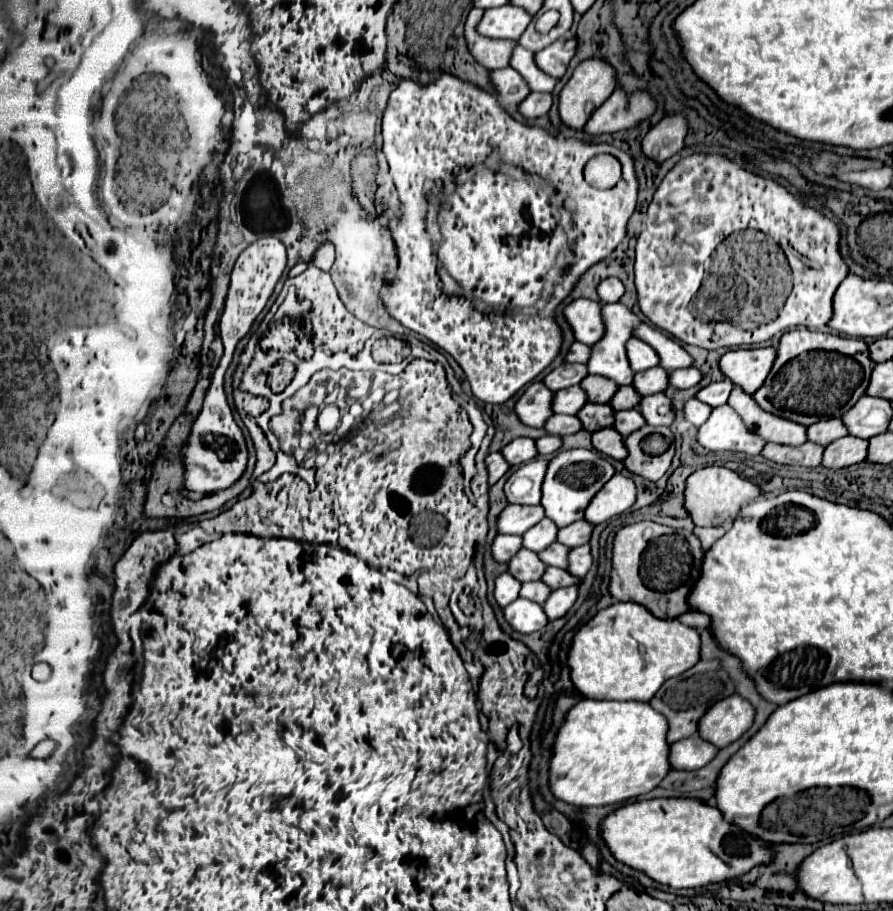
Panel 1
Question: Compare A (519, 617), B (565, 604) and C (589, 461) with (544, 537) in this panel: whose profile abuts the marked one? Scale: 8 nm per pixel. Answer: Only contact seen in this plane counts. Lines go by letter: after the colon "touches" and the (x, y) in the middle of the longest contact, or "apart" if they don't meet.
A: apart
B: apart
C: touches (553, 521)

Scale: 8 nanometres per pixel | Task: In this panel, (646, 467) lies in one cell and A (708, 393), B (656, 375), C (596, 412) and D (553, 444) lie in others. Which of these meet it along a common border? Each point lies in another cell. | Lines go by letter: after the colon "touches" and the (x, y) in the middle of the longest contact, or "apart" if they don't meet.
A: apart
B: apart
C: apart
D: apart

